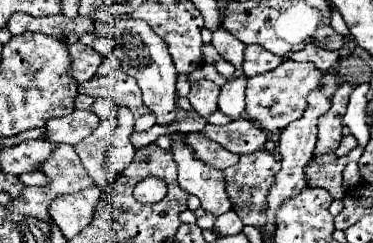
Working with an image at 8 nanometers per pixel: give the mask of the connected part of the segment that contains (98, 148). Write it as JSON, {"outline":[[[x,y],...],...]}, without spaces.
{"outline":[[[110,117],[106,121],[100,121],[98,127],[94,129],[94,133],[90,137],[86,137],[84,141],[80,141],[74,149],[76,153],[80,155],[82,159],[82,165],[84,169],[88,171],[90,179],[94,181],[94,185],[98,185],[100,189],[100,199],[98,199],[98,205],[94,207],[94,217],[98,217],[98,213],[106,213],[106,201],[108,201],[108,195],[114,193],[112,189],[112,181],[106,177],[104,173],[104,163],[106,163],[106,155],[108,155],[108,149],[114,141],[114,133],[116,133],[116,127],[118,127],[118,119],[116,117]]]}

